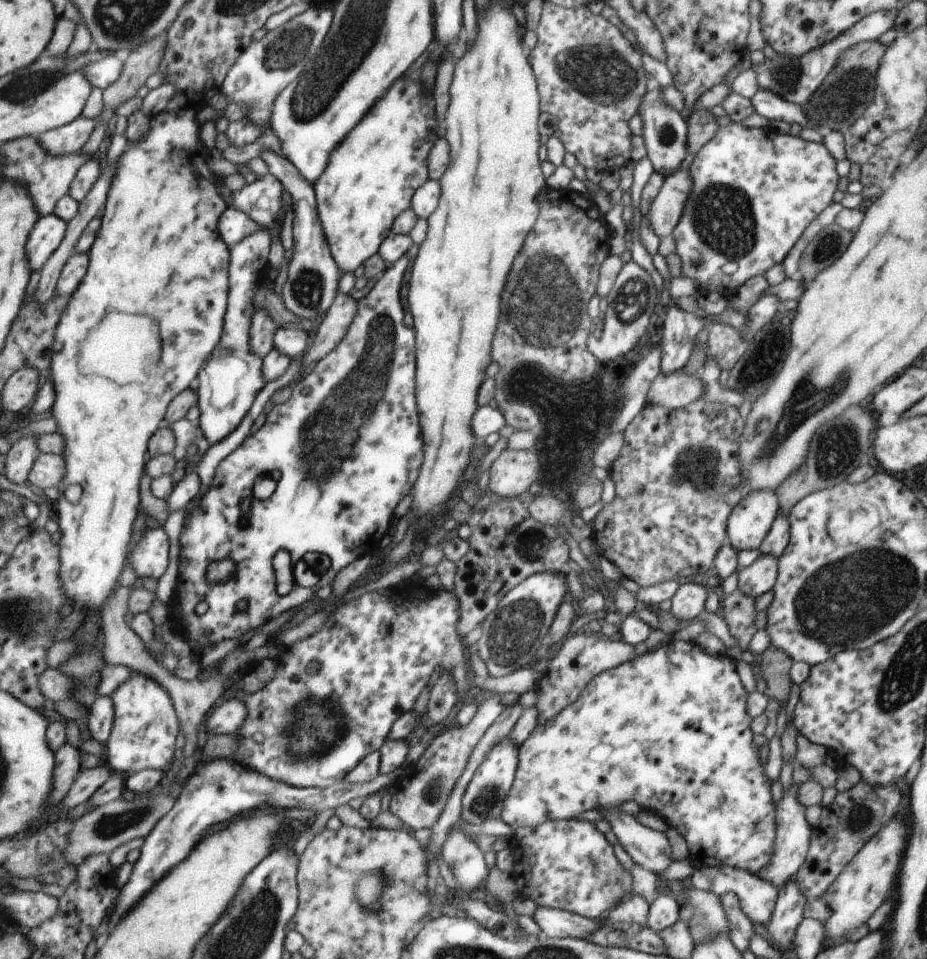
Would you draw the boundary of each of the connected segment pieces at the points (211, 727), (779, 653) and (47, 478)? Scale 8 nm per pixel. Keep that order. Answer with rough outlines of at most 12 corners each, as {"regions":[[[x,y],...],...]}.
{"regions":[[[235,696],[212,711],[210,735],[236,734],[248,704]],[[770,644],[763,652],[765,693],[784,704],[793,660]],[[42,453],[32,469],[30,485],[59,487],[66,476],[60,454]]]}

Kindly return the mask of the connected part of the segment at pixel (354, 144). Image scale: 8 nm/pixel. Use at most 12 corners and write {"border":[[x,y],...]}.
{"border":[[402,78],[316,183],[344,273],[430,179],[434,100]]}

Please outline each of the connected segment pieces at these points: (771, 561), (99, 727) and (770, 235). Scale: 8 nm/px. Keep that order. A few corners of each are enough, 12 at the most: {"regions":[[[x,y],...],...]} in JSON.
{"regions":[[[761,554],[738,570],[738,589],[756,599],[772,590],[778,558]],[[101,696],[91,706],[90,734],[106,744],[116,722],[116,704]],[[730,122],[689,167],[681,276],[729,298],[838,202],[824,144]]]}

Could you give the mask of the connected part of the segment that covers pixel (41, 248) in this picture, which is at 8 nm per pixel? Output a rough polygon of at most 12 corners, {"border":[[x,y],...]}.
{"border":[[42,217],[28,245],[34,272],[42,271],[66,240],[69,223]]}

